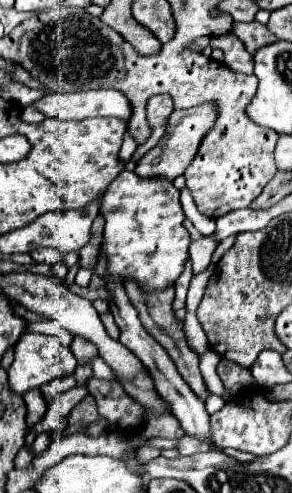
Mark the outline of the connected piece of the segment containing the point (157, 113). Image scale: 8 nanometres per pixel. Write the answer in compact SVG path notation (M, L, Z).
M153 95L147 103L147 121L153 129L149 141L145 145L139 145L133 153L133 161L139 161L149 149L153 149L161 137L165 135L165 127L167 127L167 119L173 113L173 101L169 95Z

